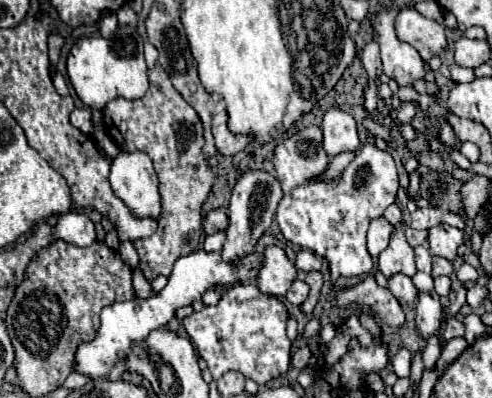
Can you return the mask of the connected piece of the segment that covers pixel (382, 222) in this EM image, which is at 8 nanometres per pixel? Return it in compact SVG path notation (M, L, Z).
M385 218L371 220L369 232L367 232L367 248L373 258L377 258L389 246L391 232L393 232L393 226Z

